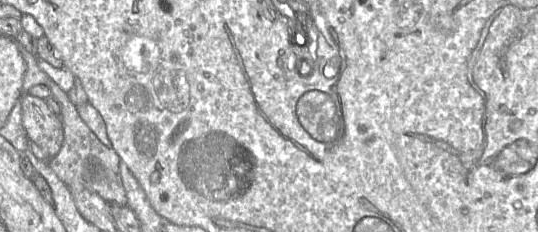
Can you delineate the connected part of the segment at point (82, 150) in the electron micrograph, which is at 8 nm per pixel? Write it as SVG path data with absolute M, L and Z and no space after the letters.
M52 80L46 86L60 104L59 117L64 129L64 141L59 153L47 161L50 168L67 186L82 185L97 193L106 202L112 201L120 206L127 206L127 197L119 168L121 161L119 155L113 148L106 147L84 123L68 94L57 83Z

